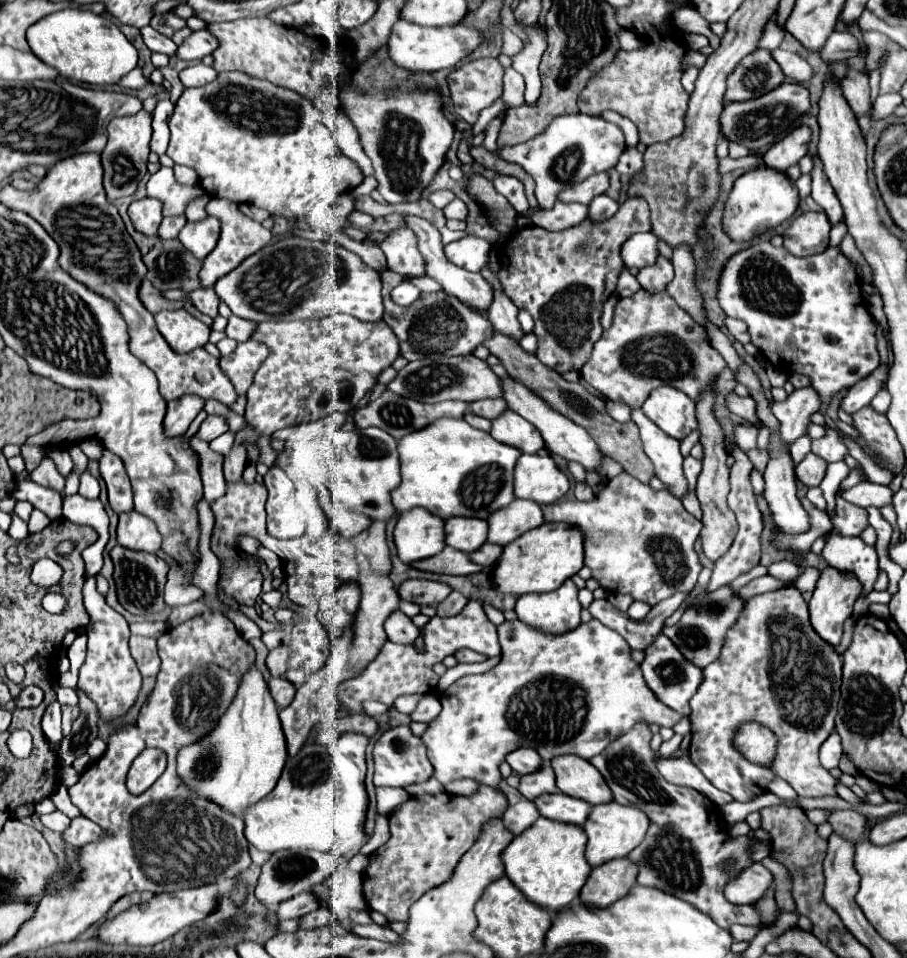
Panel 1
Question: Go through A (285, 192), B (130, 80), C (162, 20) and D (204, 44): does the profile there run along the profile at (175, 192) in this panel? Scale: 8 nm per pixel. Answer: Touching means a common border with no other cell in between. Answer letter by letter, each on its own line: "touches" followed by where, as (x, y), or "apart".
A: touches (201, 188)
B: apart
C: apart
D: apart

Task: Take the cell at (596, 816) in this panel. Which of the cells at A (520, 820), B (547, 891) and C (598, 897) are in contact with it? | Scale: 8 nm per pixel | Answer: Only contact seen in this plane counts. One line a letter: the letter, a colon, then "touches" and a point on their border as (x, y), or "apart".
A: apart
B: touches (586, 846)
C: touches (610, 860)

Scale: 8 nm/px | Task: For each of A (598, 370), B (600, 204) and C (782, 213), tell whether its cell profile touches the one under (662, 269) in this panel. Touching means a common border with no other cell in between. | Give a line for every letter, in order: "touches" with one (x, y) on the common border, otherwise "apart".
A: touches (652, 293)
B: apart
C: apart

